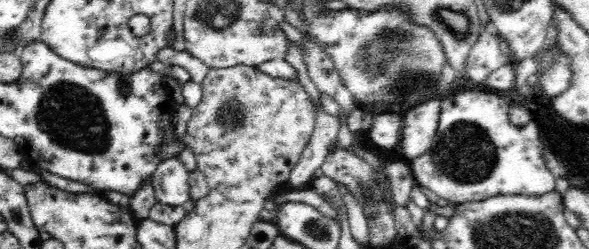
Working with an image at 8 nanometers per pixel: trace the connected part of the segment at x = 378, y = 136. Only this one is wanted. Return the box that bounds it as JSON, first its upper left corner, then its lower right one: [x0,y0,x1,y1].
[368,112,402,150]

